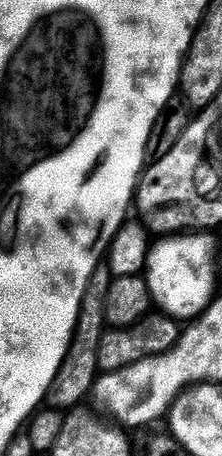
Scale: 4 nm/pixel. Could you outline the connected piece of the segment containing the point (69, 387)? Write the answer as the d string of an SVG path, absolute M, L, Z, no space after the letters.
M100 265L92 273L92 277L88 281L88 289L84 289L84 301L80 305L76 329L70 342L70 352L66 354L66 360L60 365L60 369L48 389L44 400L47 408L77 408L79 404L81 404L78 402L80 402L85 395L89 396L94 390L95 380L98 379L100 375L98 370L100 341L108 330L106 314L104 313L104 301L108 301L108 289L110 288L111 278L109 266Z

